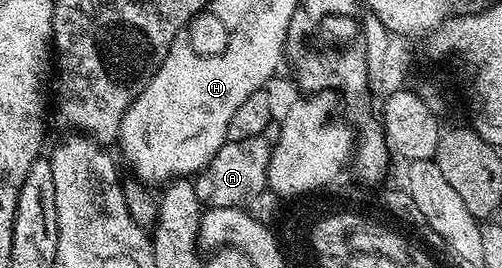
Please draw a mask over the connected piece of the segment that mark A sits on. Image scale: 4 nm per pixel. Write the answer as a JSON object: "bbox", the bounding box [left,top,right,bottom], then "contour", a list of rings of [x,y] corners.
{"bbox":[195,123,280,209],"contour":[[[274,123],[263,131],[259,131],[259,135],[251,135],[251,139],[226,140],[225,145],[219,147],[211,163],[207,163],[207,167],[195,177],[197,194],[205,209],[215,207],[240,209],[248,206],[250,204],[248,201],[255,200],[261,192],[263,194],[266,192],[269,184],[267,171],[280,130],[280,124]]]}

